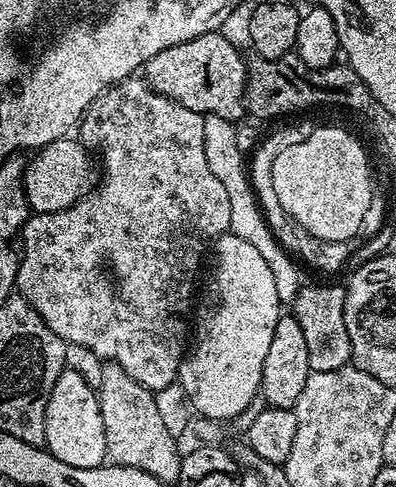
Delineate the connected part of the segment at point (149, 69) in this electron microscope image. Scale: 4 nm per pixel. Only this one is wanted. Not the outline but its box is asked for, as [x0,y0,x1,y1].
[142,32,248,123]

